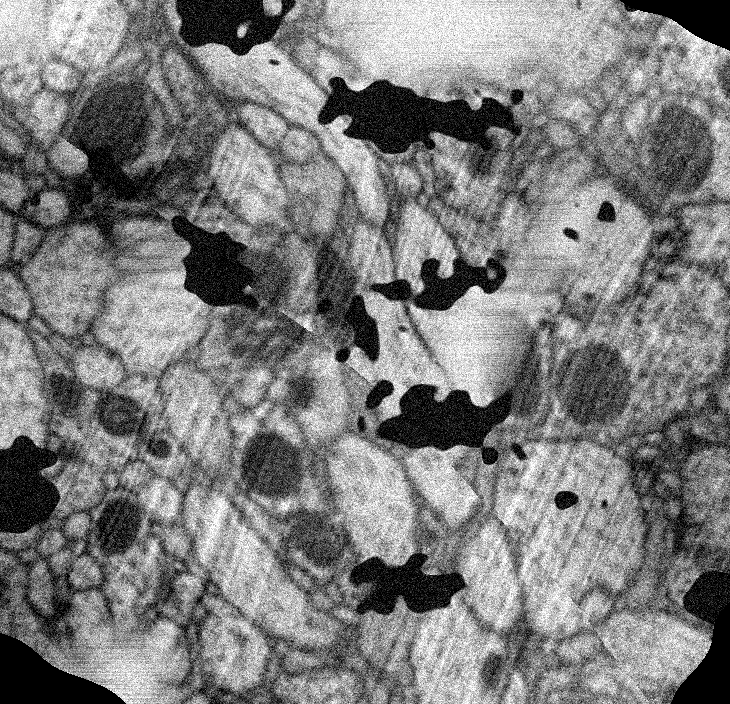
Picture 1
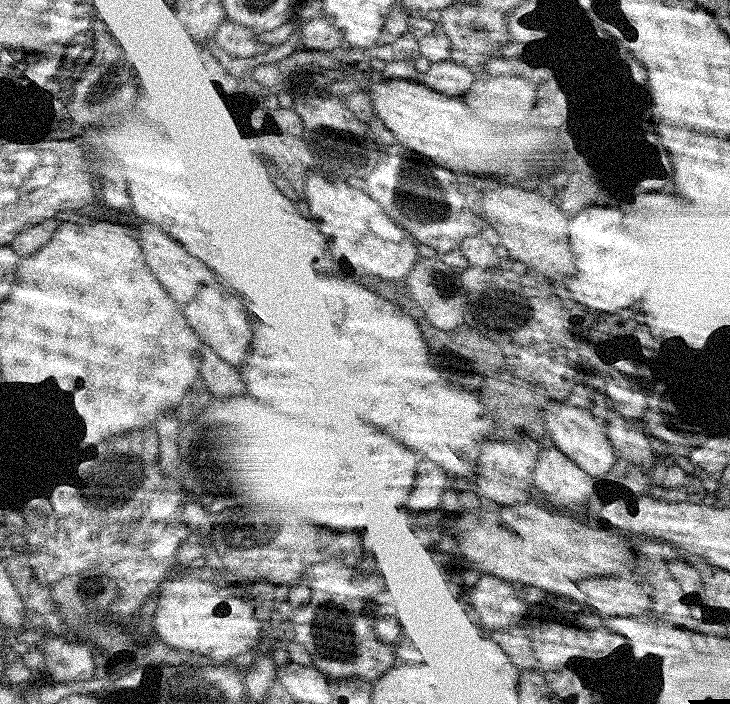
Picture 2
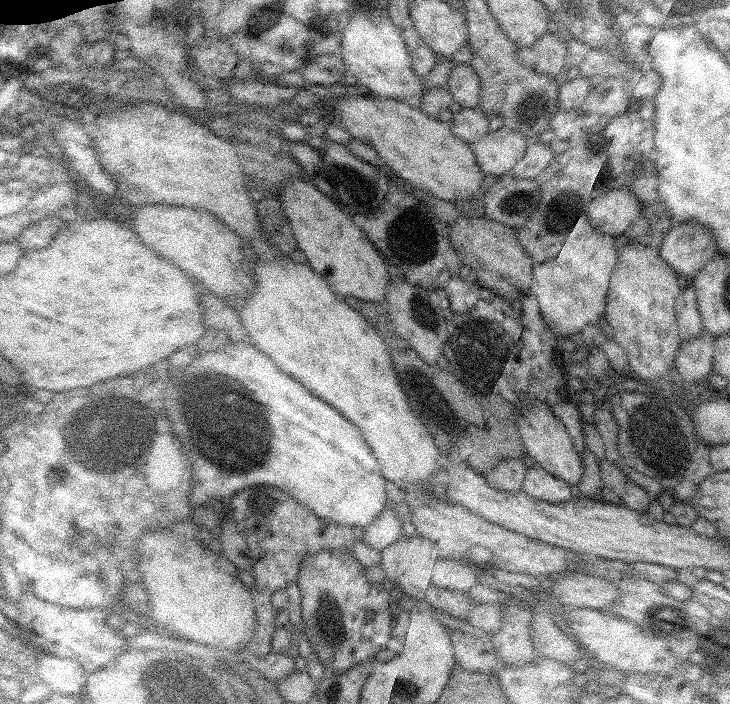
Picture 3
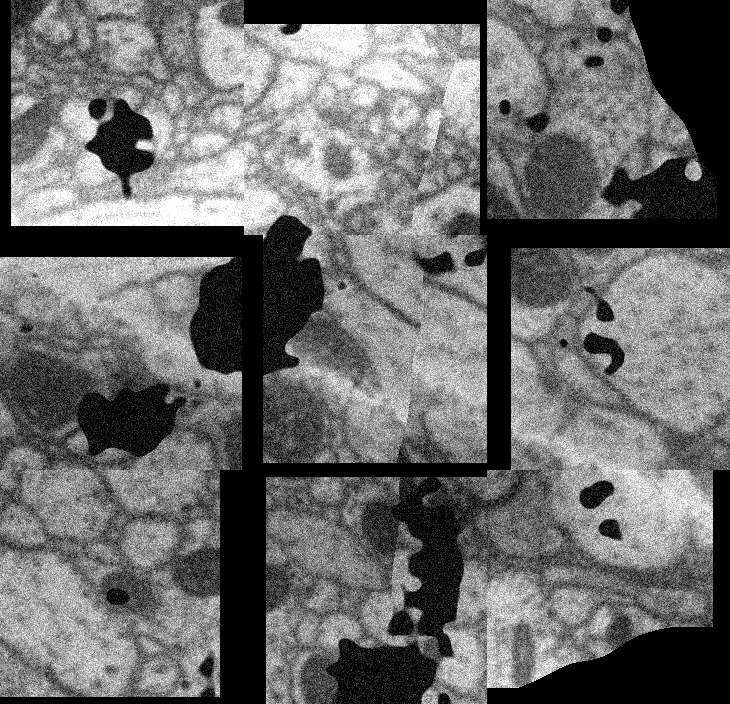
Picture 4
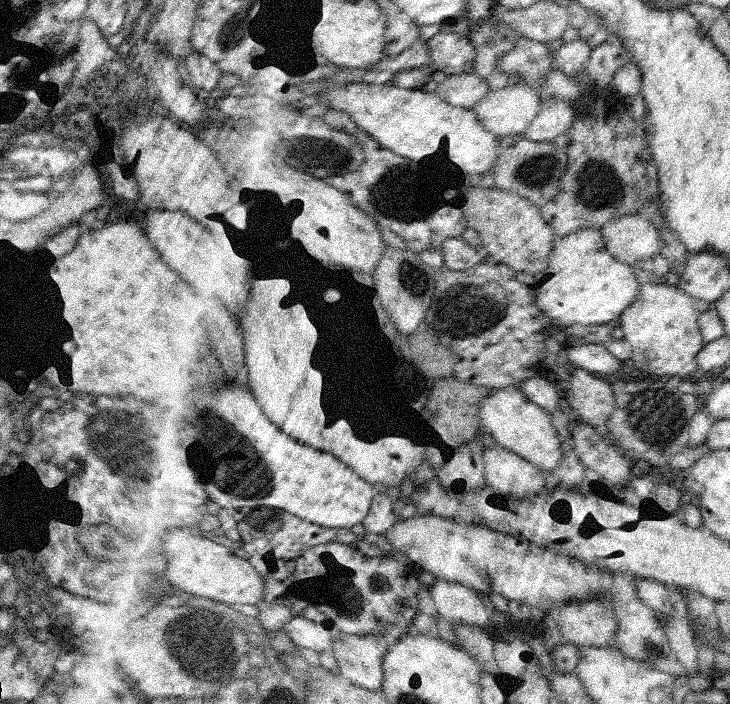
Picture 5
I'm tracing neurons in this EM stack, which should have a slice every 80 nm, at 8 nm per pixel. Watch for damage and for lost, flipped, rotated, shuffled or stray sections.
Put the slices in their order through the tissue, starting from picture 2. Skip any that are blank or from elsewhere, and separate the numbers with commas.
2, 5, 3, 1, 4

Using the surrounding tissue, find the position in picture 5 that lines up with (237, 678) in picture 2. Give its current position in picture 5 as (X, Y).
(250, 626)

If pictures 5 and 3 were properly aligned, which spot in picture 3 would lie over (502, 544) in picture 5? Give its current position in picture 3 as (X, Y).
(517, 538)

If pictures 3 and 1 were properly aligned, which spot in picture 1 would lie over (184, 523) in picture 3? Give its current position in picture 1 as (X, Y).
(576, 284)

